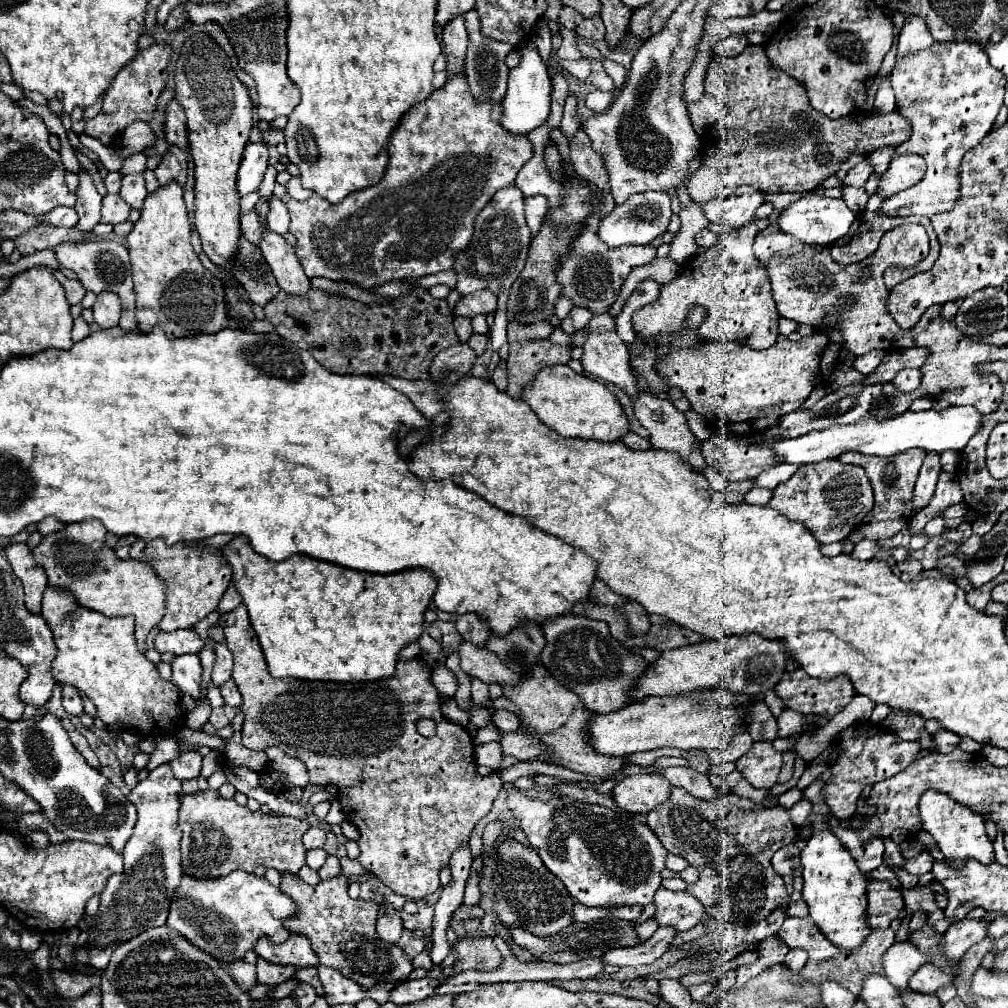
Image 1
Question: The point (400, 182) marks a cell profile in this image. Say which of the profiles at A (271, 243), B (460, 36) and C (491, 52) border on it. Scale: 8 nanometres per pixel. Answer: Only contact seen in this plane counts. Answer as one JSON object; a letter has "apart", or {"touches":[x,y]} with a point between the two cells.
{"A":{"touches":[300,263]},"B":{"touches":[455,72]},"C":{"touches":[476,95]}}

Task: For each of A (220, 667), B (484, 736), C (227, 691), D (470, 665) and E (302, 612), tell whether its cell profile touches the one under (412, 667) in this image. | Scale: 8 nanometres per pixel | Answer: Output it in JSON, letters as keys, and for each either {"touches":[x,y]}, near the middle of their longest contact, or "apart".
{"A":{"touches":[232,657]},"B":{"touches":[471,740]},"C":{"touches":[238,690]},"D":"apart","E":{"touches":[303,678]}}

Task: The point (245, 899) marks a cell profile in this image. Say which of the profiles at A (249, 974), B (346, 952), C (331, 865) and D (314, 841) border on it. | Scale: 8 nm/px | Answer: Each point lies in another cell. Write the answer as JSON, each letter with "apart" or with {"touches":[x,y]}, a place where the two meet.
{"A":{"touches":[231,962]},"B":{"touches":[293,903]},"C":"apart","D":"apart"}

